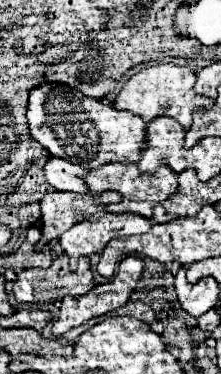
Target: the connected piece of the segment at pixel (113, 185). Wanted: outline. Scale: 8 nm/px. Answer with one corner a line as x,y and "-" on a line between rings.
106,163
94,171
88,171
84,175
84,181
88,183
92,193
102,193
102,191
118,191
122,195
122,203
118,205
108,205
106,209
120,215
120,213
136,213
142,217
148,217
152,221
152,209
158,205
158,201
166,201
170,195
178,191
178,175
170,167
158,167
156,173
142,173
134,163
126,165
116,165
116,163

